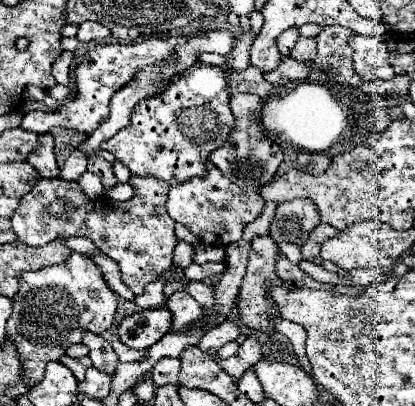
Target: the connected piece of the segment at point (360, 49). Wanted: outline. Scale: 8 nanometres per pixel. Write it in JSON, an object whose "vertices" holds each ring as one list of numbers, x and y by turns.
{"vertices":[[352,34,348,44,354,50,354,70,366,82,392,80,396,76,388,62,388,42,384,38]]}

